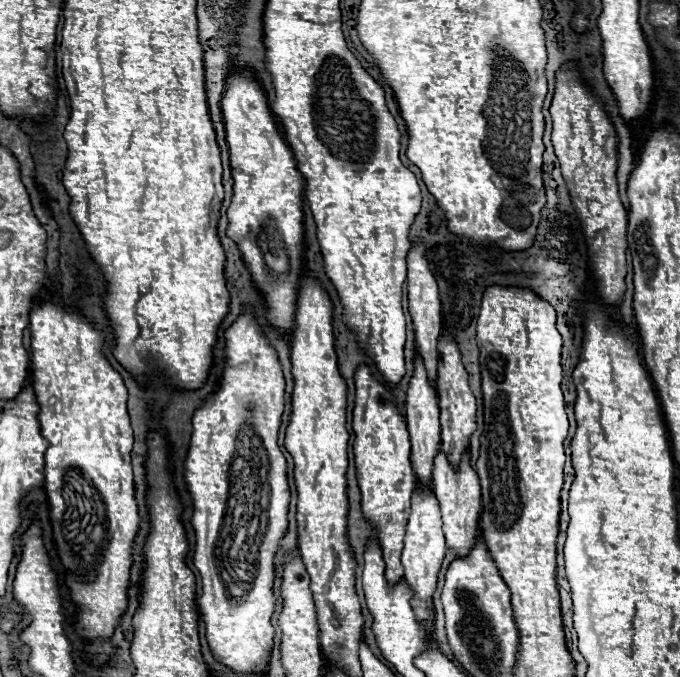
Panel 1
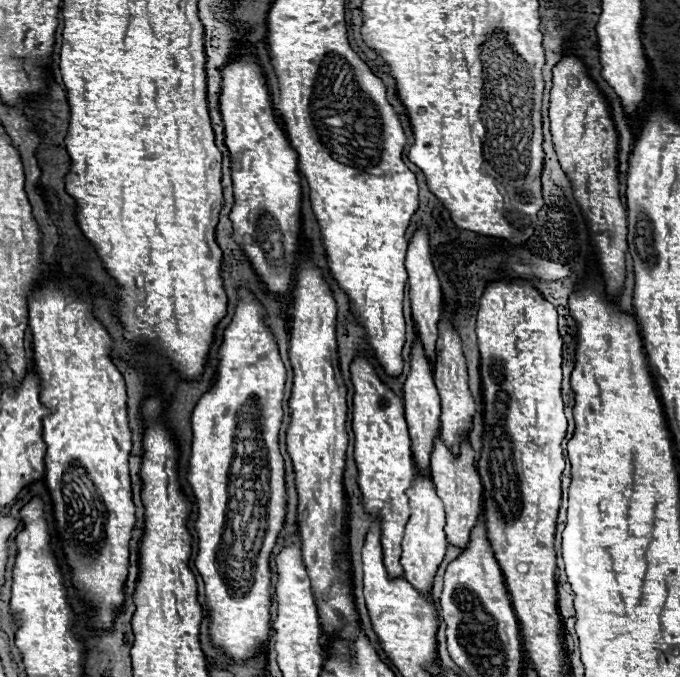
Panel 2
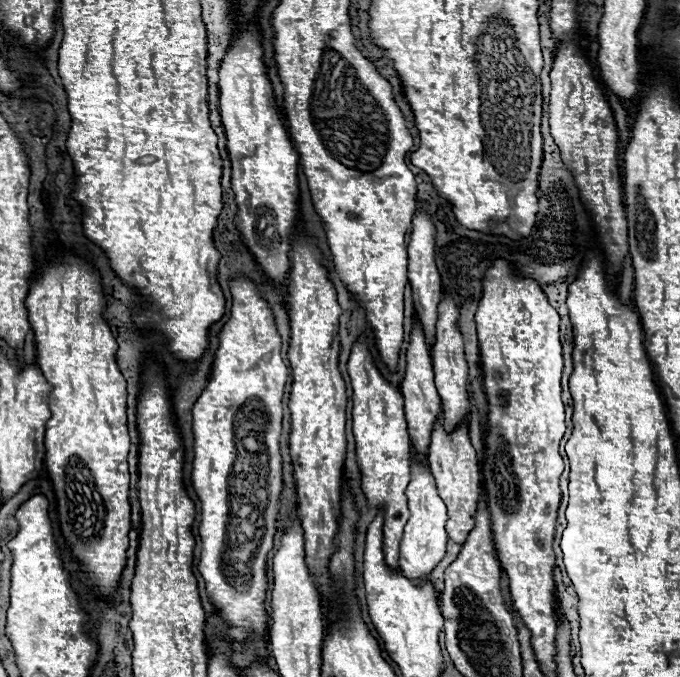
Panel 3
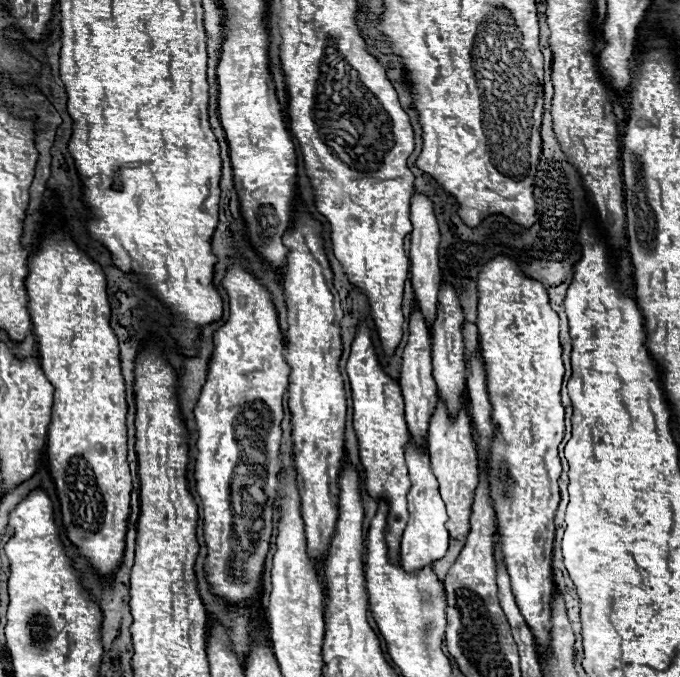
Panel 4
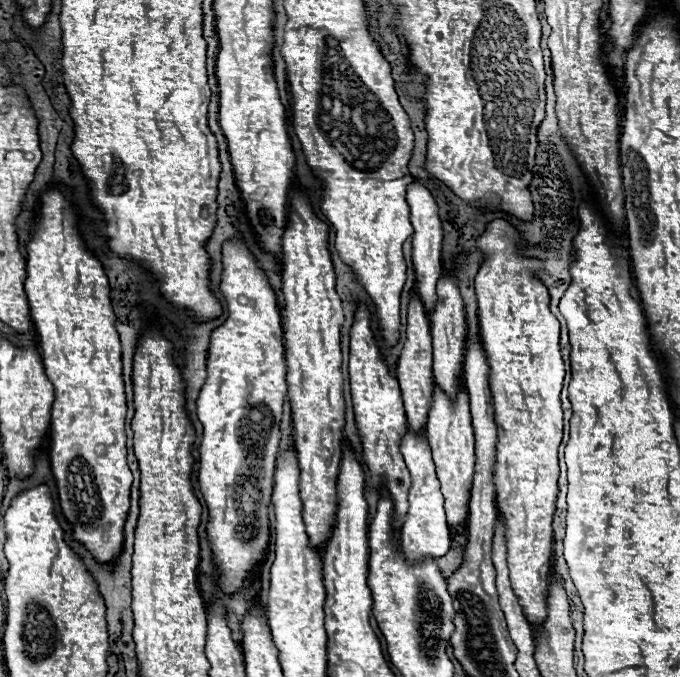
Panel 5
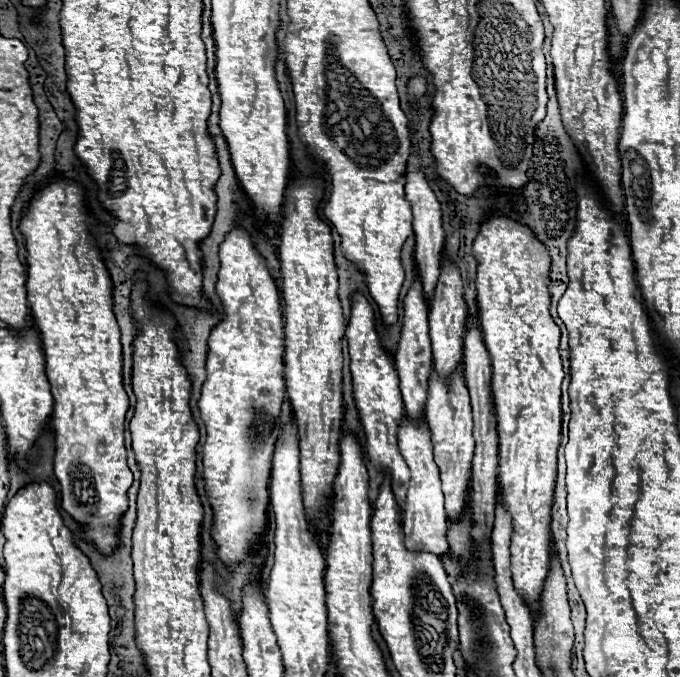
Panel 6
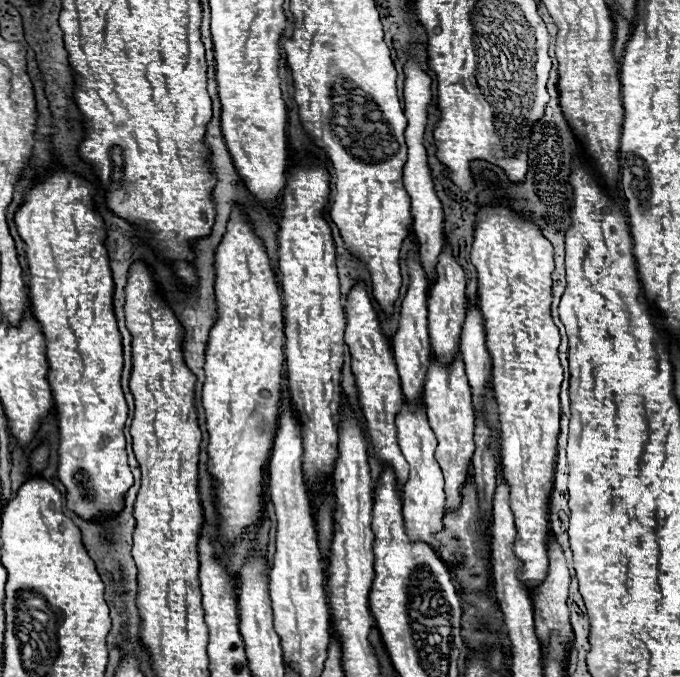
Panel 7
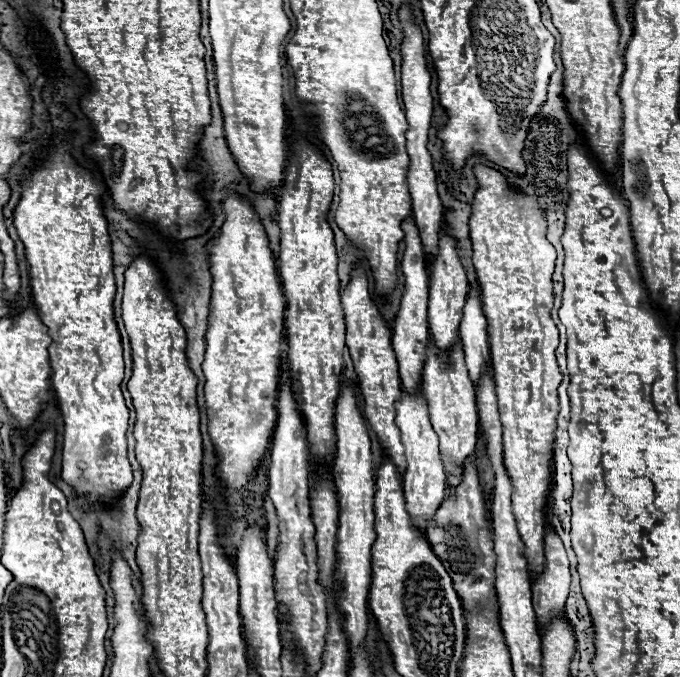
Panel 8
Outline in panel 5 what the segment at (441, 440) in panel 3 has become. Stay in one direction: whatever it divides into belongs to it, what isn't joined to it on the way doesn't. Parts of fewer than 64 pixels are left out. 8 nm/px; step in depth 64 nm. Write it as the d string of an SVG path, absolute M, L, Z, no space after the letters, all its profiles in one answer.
M438 386L434 388L434 400L428 414L426 436L432 448L436 474L446 500L450 532L462 536L466 532L468 502L470 502L470 490L472 490L472 478L474 478L474 434L472 434L472 418L468 408L468 394L464 388L458 390L458 396L454 402L450 402L450 398L446 398L446 394L438 390Z

